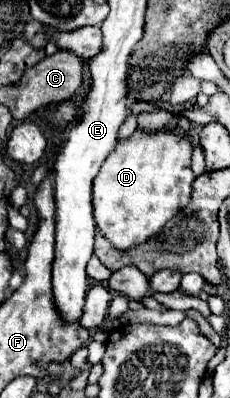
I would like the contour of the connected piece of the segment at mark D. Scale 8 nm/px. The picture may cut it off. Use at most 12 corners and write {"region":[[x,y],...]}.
{"region":[[136,131],[96,175],[96,227],[116,249],[182,209],[188,137]]}

